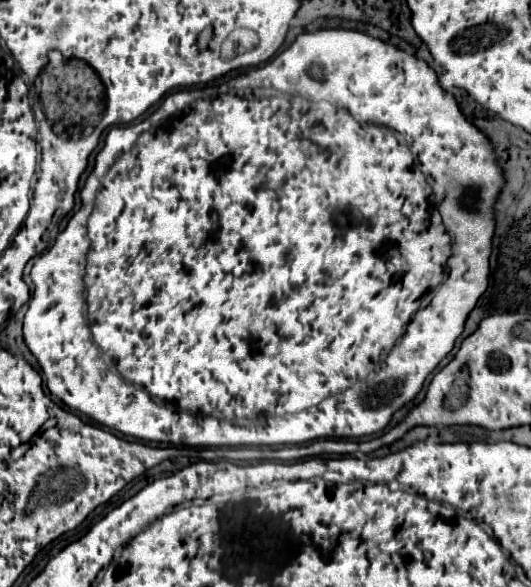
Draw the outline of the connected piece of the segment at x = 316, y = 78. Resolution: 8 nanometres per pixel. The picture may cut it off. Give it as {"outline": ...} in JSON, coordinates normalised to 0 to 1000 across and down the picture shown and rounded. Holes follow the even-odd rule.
{"outline":[[[621,49],[569,56],[539,87],[512,97],[505,107],[463,119],[414,145],[328,155],[313,164],[301,186],[294,186],[294,193],[271,210],[215,216],[203,223],[196,250],[181,264],[181,284],[162,305],[158,322],[151,325],[151,359],[132,370],[124,390],[105,404],[102,417],[68,441],[56,462],[64,503],[53,516],[53,530],[45,540],[45,581],[72,612],[81,652],[96,673],[113,680],[136,700],[158,704],[169,714],[207,731],[218,731],[237,744],[350,761],[444,761],[561,758],[591,748],[652,748],[701,741],[727,727],[746,697],[783,676],[783,670],[795,663],[798,646],[851,598],[855,581],[874,560],[881,533],[915,496],[923,468],[919,438],[930,400],[930,342],[945,315],[949,302],[942,284],[934,281],[934,267],[919,237],[911,237],[908,223],[900,223],[889,210],[874,203],[855,165],[829,148],[821,124],[798,104],[674,53]],[[593,175],[606,175],[608,187],[616,187],[616,179],[629,186],[652,186],[682,216],[697,213],[716,220],[693,220],[685,223],[685,230],[648,230],[648,203],[618,203],[618,189],[588,189]],[[687,199],[689,206],[691,199],[708,199],[714,204],[708,210],[716,213],[680,210],[680,203]],[[727,216],[757,227],[765,244],[753,244],[750,233],[738,230],[738,223],[731,223]],[[810,315],[829,319],[829,329],[817,332],[814,325],[821,322]],[[878,319],[904,322],[904,342],[889,359],[870,359],[863,349],[863,336],[874,329]],[[840,445],[844,475],[836,475]],[[158,482],[166,503],[166,543],[158,543]],[[825,486],[829,496],[821,496],[814,516],[791,526],[791,506],[802,506],[806,496],[821,492]],[[173,574],[200,605],[207,598],[218,598],[218,584],[234,584],[234,598],[241,598],[241,605],[226,605],[226,612],[211,618],[211,612],[200,612],[181,584],[173,584]]]}

